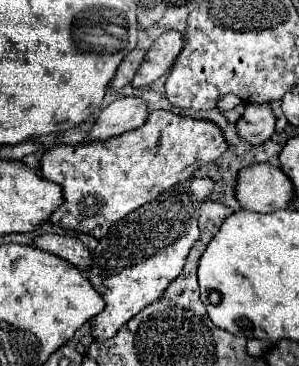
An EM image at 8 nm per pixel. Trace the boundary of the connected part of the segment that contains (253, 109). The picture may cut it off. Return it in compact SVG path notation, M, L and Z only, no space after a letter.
M247 105L243 117L237 123L237 131L251 145L265 143L275 131L275 115L271 105Z

